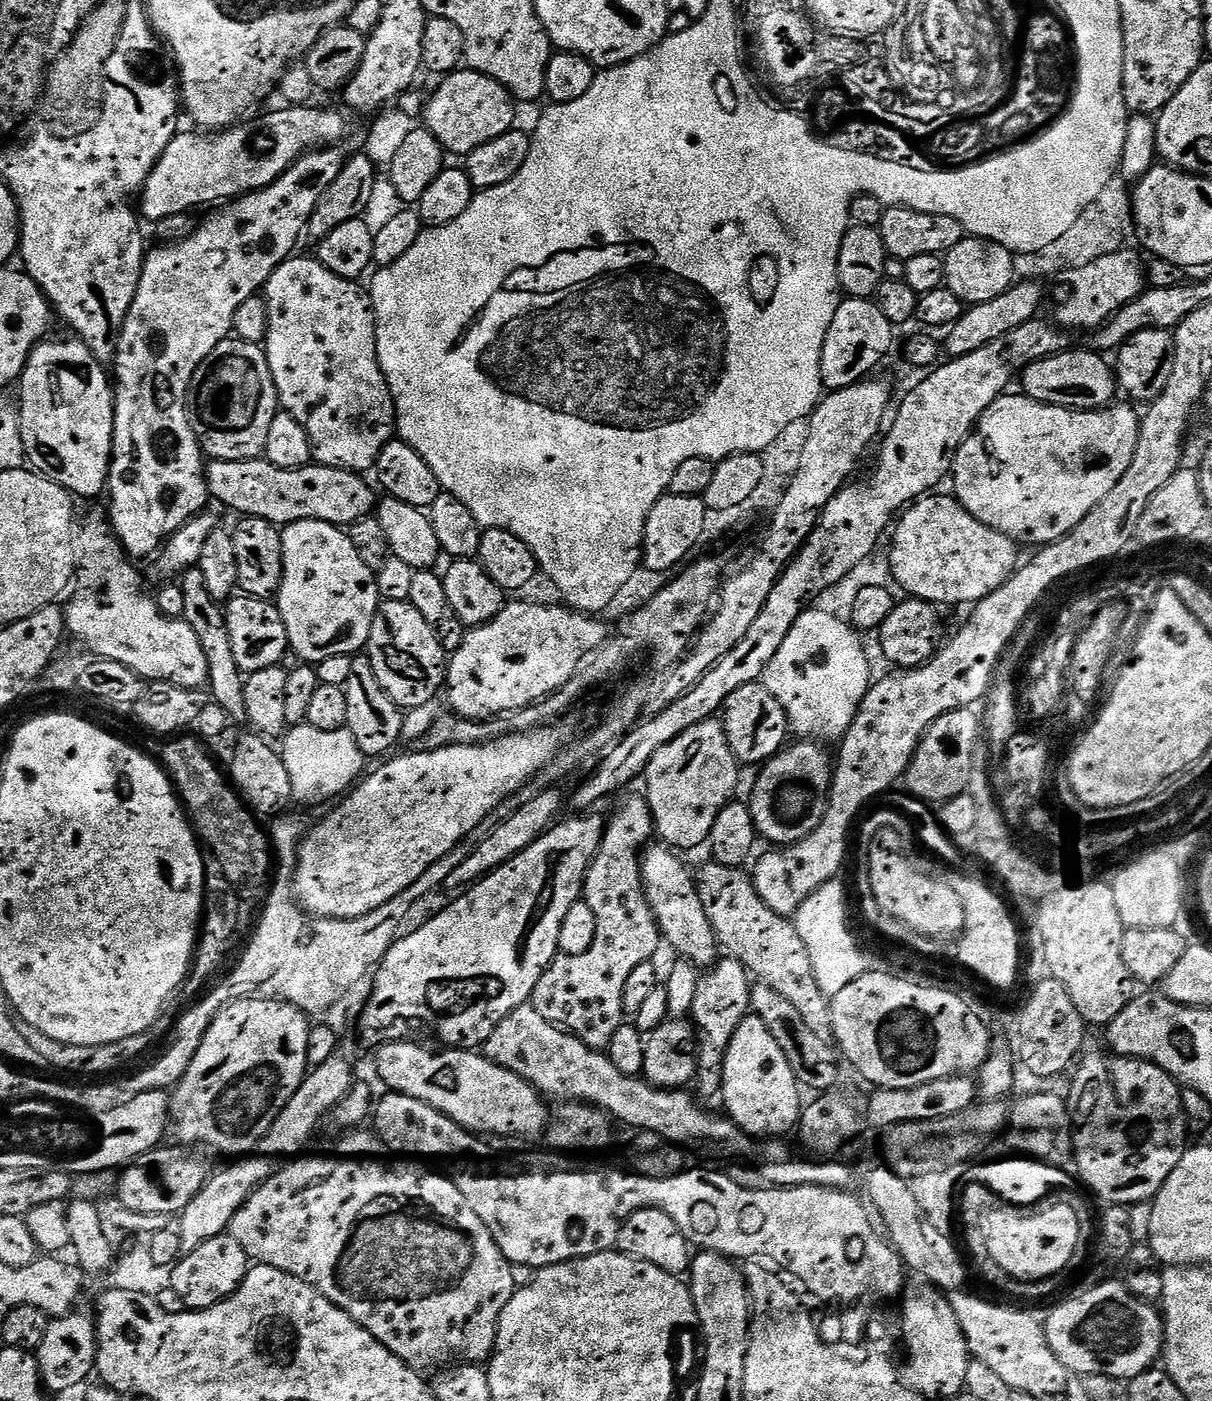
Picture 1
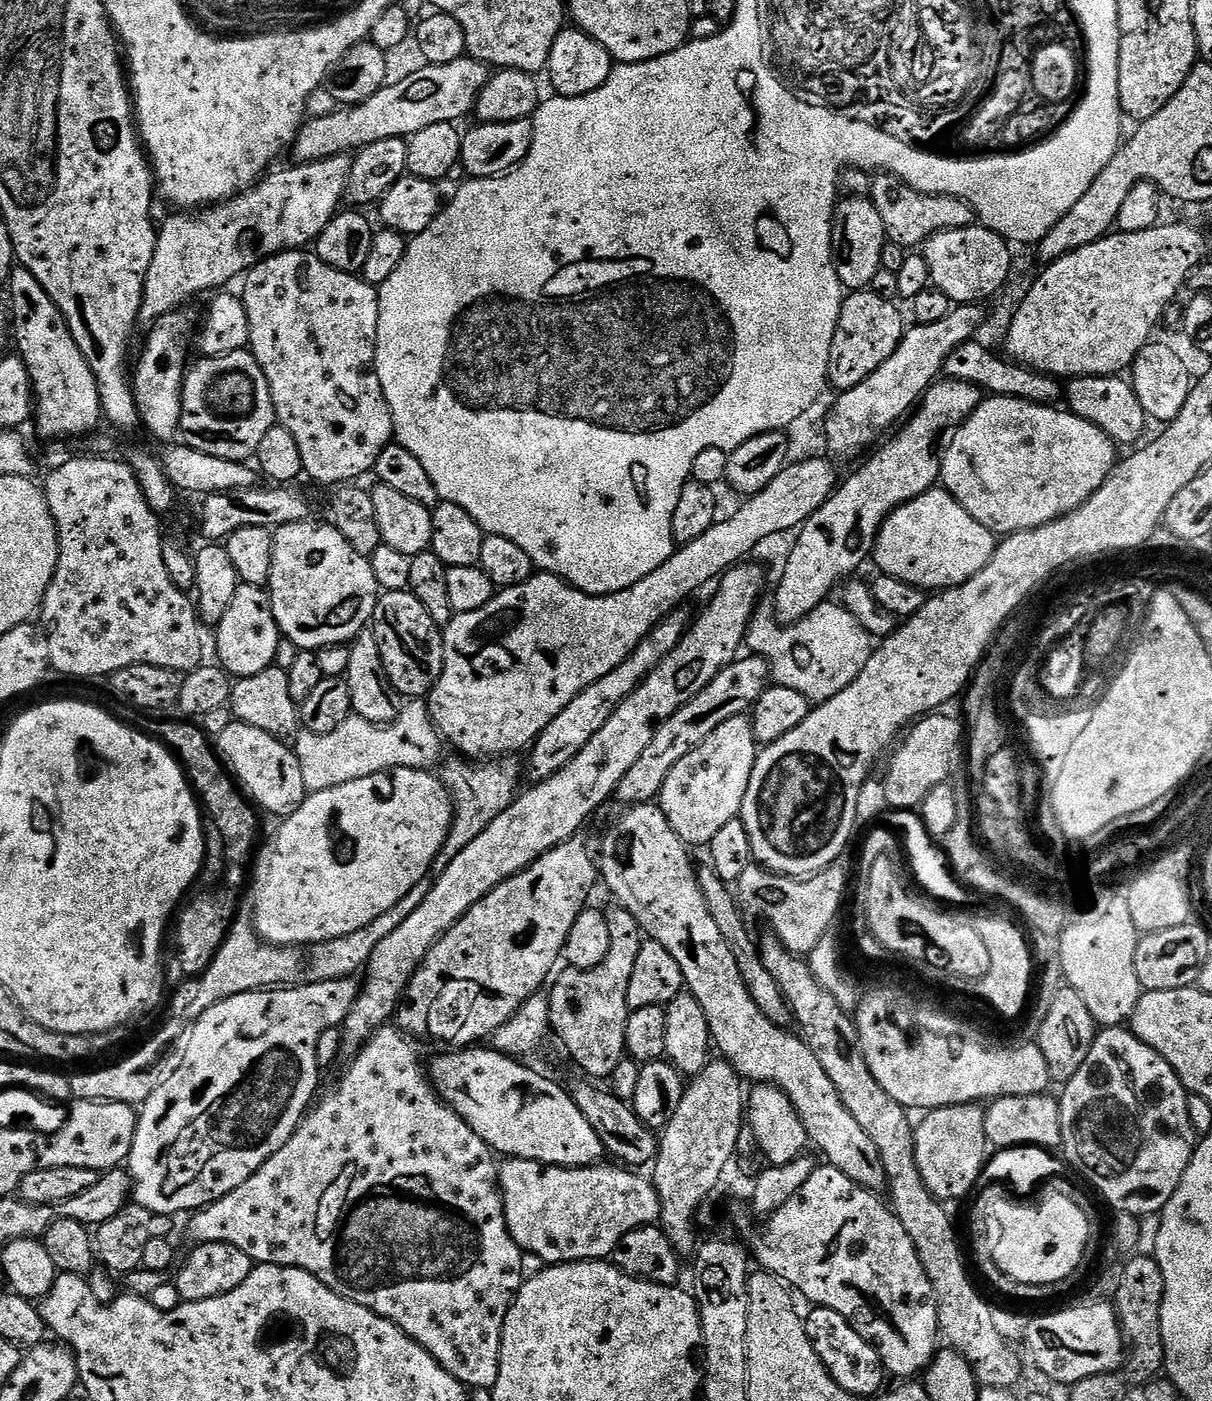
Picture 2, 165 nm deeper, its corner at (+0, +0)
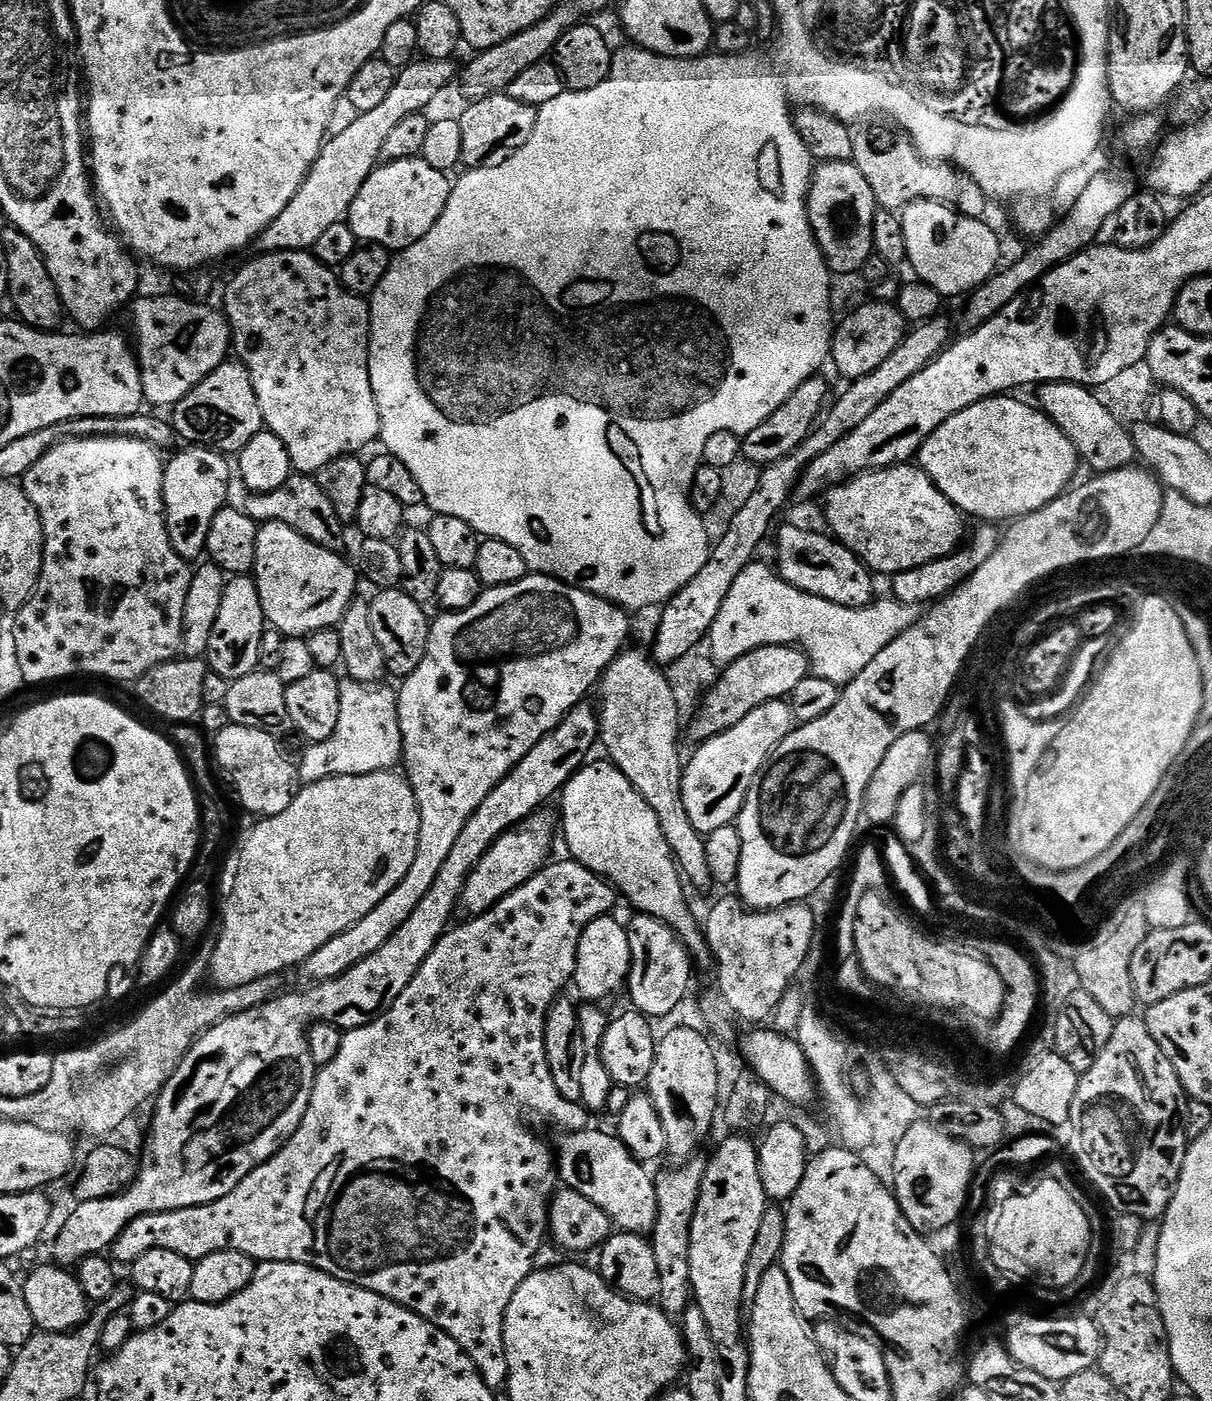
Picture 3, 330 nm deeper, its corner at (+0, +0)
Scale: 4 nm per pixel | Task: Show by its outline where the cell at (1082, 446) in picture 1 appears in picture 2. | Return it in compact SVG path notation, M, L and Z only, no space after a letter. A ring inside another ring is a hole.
M989 395L987 398L981 399L979 406L969 414L968 419L952 433L948 447L944 449L944 465L940 467L943 487L971 516L978 518L978 522L982 522L982 526L986 526L991 532L997 533L1001 537L1011 536L1014 532L1046 526L1058 518L1069 516L1071 512L1076 511L1078 506L1082 506L1082 502L1089 500L1100 489L1102 482L1106 482L1106 478L1116 467L1118 448L1114 441L1098 426L1078 418L1072 411L1059 412L1060 410L1056 406L1032 404L1029 400L1019 400L1013 396Z

